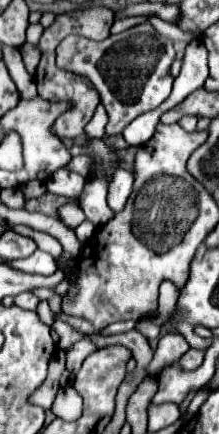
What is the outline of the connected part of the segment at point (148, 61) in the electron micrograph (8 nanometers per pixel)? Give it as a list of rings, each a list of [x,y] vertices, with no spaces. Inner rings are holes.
[[[149,23],[135,25],[119,35],[109,35],[105,41],[99,41],[99,43],[85,37],[69,35],[57,47],[57,67],[83,75],[97,87],[97,91],[101,95],[101,103],[105,105],[107,115],[109,115],[109,123],[105,127],[107,137],[119,135],[135,117],[159,107],[171,95],[173,77],[169,75],[169,67],[173,63],[173,57],[175,57],[173,41],[169,37],[159,35],[153,27],[149,27]]]

